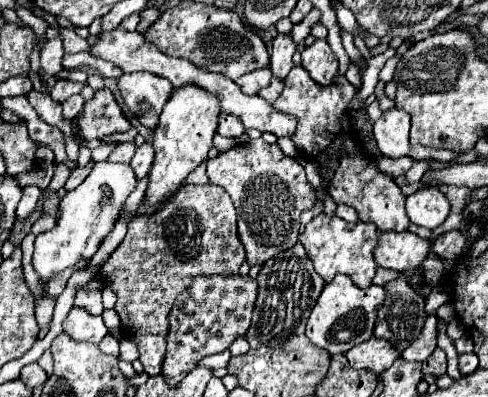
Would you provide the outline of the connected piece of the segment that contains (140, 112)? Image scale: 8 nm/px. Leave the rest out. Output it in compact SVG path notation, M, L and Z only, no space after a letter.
M124 73L118 77L118 89L128 109L150 129L158 125L160 111L172 93L172 85L166 79L150 73L132 73L132 77Z

